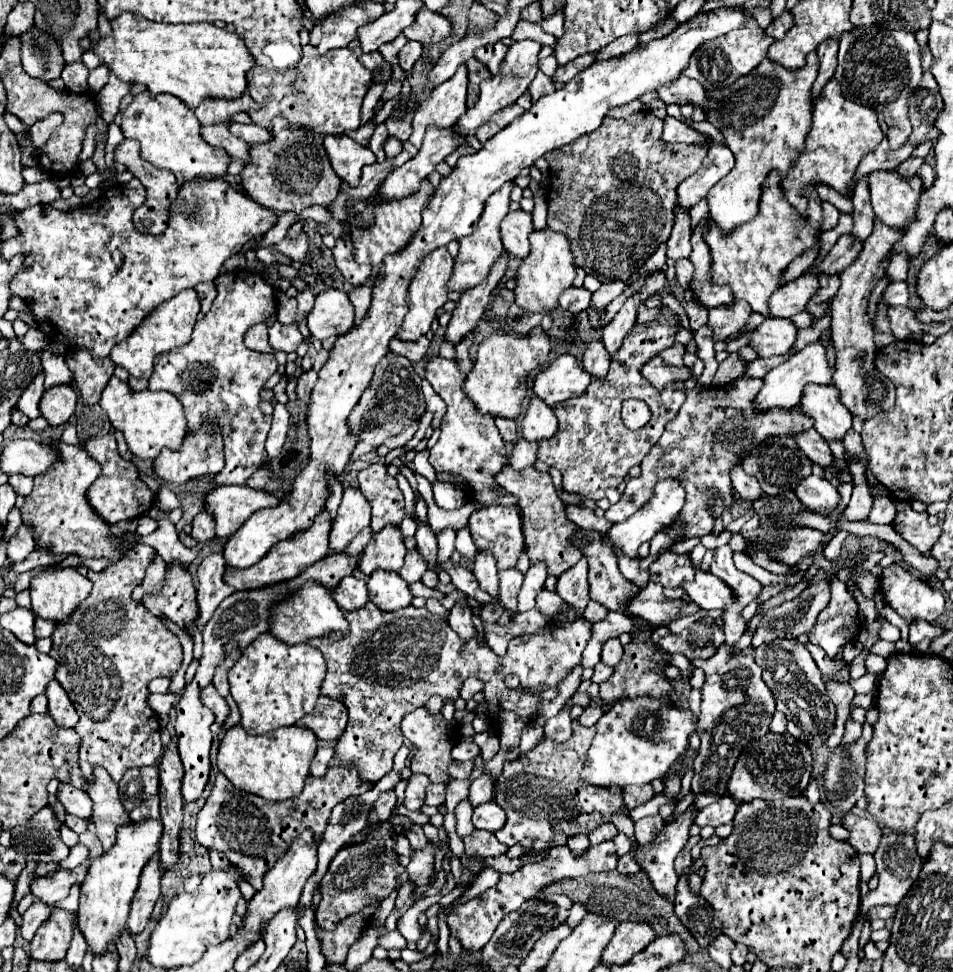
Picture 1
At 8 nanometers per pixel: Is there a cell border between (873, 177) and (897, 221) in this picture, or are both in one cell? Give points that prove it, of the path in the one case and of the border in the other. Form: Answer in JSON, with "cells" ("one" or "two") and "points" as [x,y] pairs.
{"cells":"one","points":[[890,199]]}

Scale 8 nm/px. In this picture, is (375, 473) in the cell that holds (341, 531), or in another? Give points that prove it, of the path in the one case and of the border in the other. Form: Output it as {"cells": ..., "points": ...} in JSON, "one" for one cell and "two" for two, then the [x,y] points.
{"cells":"two","points":[[358,486],[359,489],[362,491],[362,494],[364,494],[364,496],[368,499],[368,502],[371,504],[370,527]]}

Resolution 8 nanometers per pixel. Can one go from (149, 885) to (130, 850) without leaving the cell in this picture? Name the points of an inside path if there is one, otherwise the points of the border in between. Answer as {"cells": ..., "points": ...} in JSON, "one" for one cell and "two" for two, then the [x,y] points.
{"cells":"two","points":[[128,929],[127,921],[131,912],[132,898],[138,889],[141,873],[144,866],[159,853]]}

